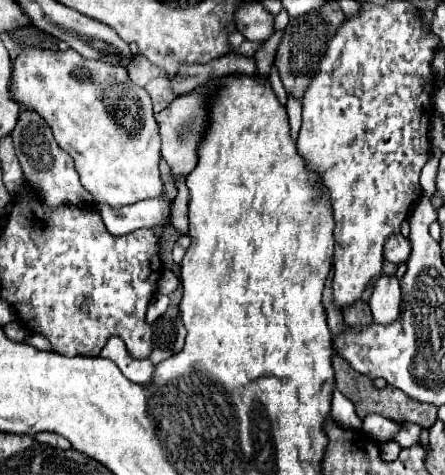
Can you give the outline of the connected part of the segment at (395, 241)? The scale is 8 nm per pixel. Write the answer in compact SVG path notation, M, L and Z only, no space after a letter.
M394 234L384 244L384 258L392 264L406 262L410 256L410 240L406 240L402 234Z

